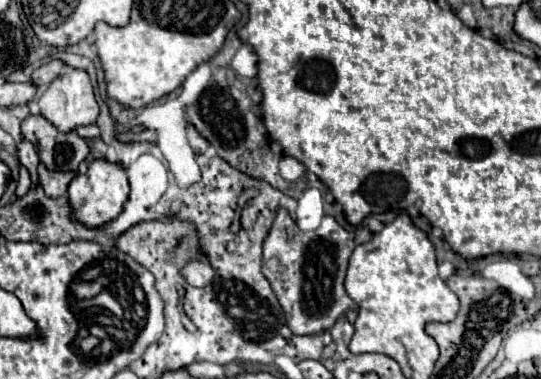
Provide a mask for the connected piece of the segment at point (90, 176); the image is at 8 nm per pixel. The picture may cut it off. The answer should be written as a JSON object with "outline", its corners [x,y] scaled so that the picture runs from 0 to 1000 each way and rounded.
{"outline":[[[174,422],[163,438],[163,449],[155,459],[140,459],[126,491],[126,533],[133,544],[133,575],[170,602],[196,596],[226,559],[237,507],[240,507],[237,464],[222,433],[207,433],[200,422]]]}

